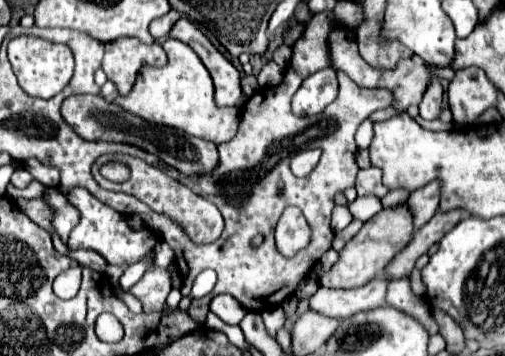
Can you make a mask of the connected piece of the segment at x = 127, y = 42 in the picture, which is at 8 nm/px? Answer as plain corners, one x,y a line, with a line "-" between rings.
123,37
105,45
103,71
111,81
117,83
121,95
131,91
143,61
153,67
161,67
167,63
167,55
159,43
147,45
133,37

